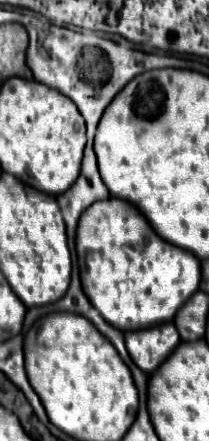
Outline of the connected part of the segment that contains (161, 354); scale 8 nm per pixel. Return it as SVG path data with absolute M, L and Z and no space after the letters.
M174 323L150 327L148 331L126 331L126 349L132 361L152 375L180 345L180 335Z

